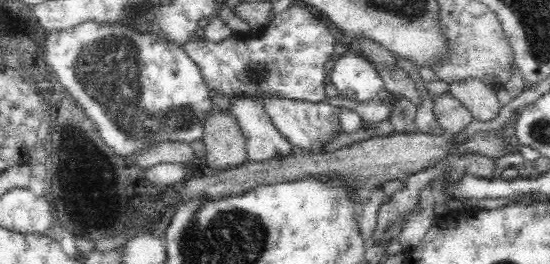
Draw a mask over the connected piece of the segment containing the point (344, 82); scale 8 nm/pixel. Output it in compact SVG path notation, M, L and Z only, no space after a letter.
M347 51L335 61L328 81L347 98L371 102L384 89L383 80L373 64L361 54Z

